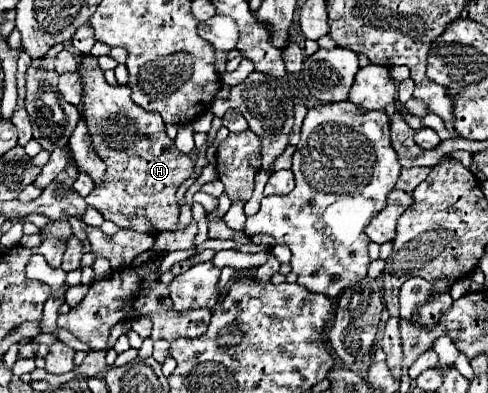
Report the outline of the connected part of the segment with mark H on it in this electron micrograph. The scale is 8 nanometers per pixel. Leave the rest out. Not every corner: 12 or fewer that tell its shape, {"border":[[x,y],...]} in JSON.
{"border":[[81,61],[81,115],[107,165],[85,197],[151,235],[179,217],[193,173],[159,113]]}

